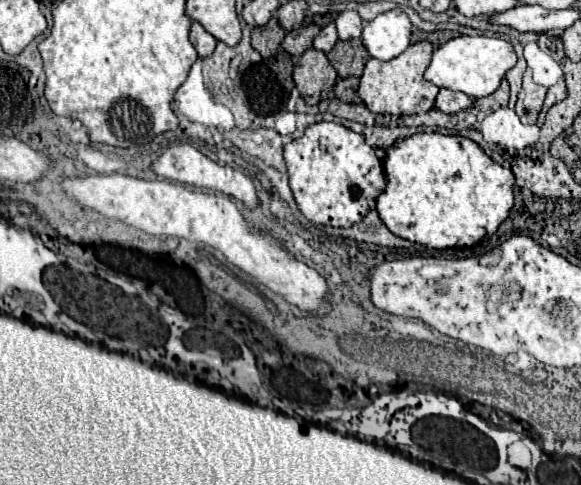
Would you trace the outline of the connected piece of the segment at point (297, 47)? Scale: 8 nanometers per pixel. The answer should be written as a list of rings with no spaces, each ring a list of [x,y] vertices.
[[[310,24],[310,26],[302,26],[302,28],[296,28],[292,32],[286,34],[284,42],[282,42],[282,48],[286,52],[290,52],[292,56],[300,56],[302,52],[306,52],[308,48],[312,48],[312,40],[314,36],[320,32],[320,26],[316,24]]]

